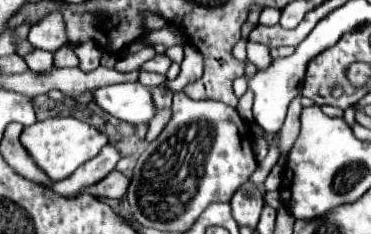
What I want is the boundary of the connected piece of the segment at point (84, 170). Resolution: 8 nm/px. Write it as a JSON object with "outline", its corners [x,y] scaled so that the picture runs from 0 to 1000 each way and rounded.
{"outline":[[[283,620],[261,671],[251,671],[235,697],[224,697],[191,756],[148,774],[148,791],[137,808],[148,825],[170,833],[170,842],[202,833],[218,808],[245,799],[245,791],[267,782],[278,756],[288,756],[310,722],[310,705],[315,705],[321,679],[326,679],[321,645],[305,620]]]}

